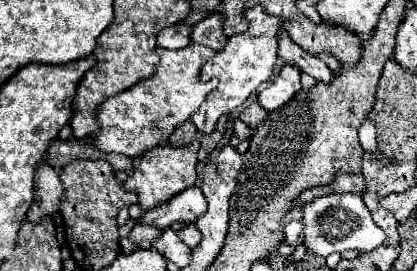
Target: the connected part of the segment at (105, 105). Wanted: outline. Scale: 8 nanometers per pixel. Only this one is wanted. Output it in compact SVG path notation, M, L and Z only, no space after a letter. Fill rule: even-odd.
M190 44L180 50L156 48L160 62L154 76L140 80L132 88L104 100L96 108L98 132L92 136L92 148L102 152L126 154L130 158L142 156L150 148L164 144L170 132L186 122L194 110L200 108L204 98L216 88L218 82L200 82L198 74L202 64L214 54L214 50L198 44Z

